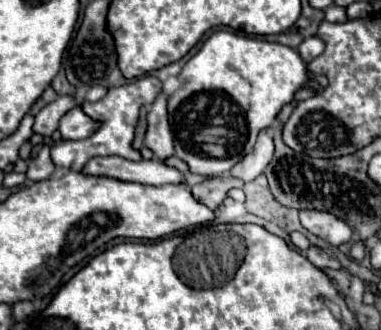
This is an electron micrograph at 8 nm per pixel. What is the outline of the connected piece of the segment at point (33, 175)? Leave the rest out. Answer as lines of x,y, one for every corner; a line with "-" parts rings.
43,146
37,154
35,160
29,160
29,168
27,168
27,178
37,182
37,180
47,180
51,178
51,174
55,172
55,164
49,156
49,146

